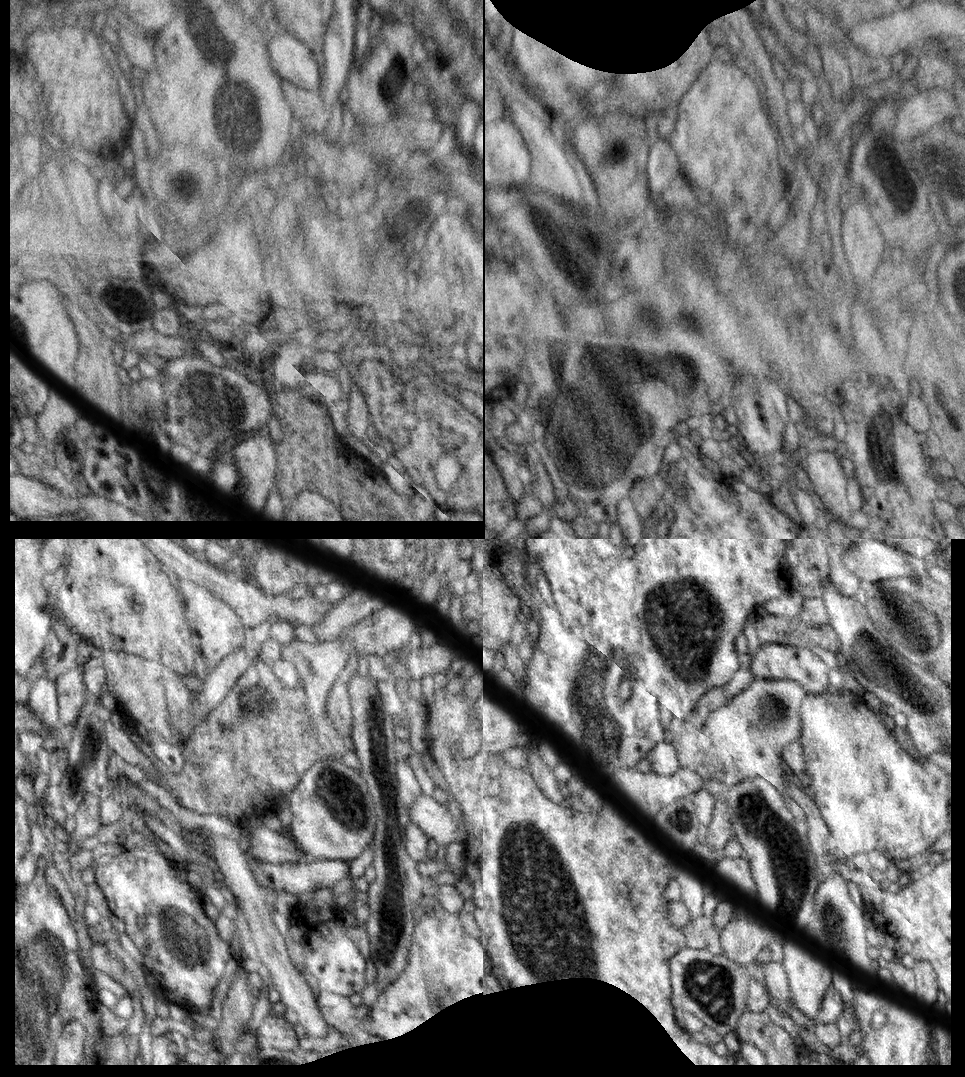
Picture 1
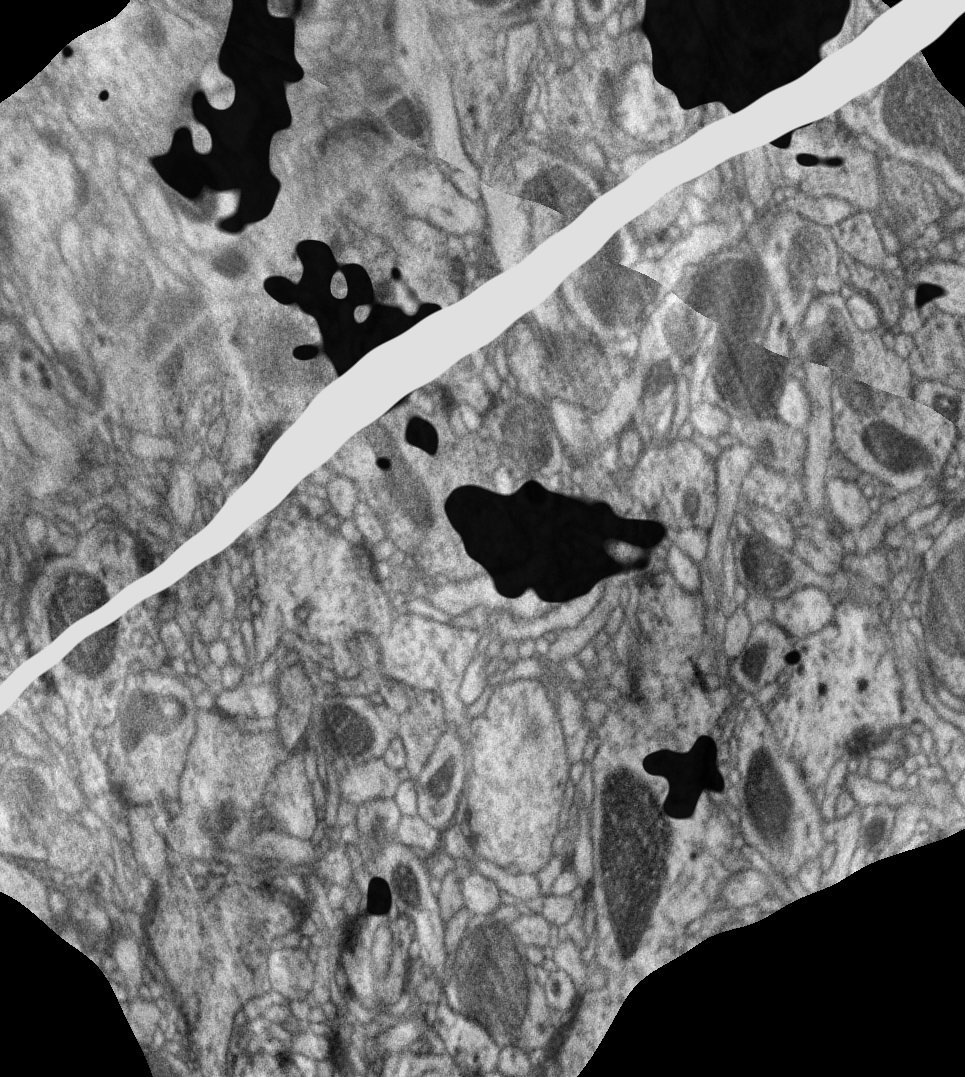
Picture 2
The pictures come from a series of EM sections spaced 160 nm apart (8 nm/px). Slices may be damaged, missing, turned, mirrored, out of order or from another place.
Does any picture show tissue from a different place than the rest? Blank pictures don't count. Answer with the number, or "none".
none

